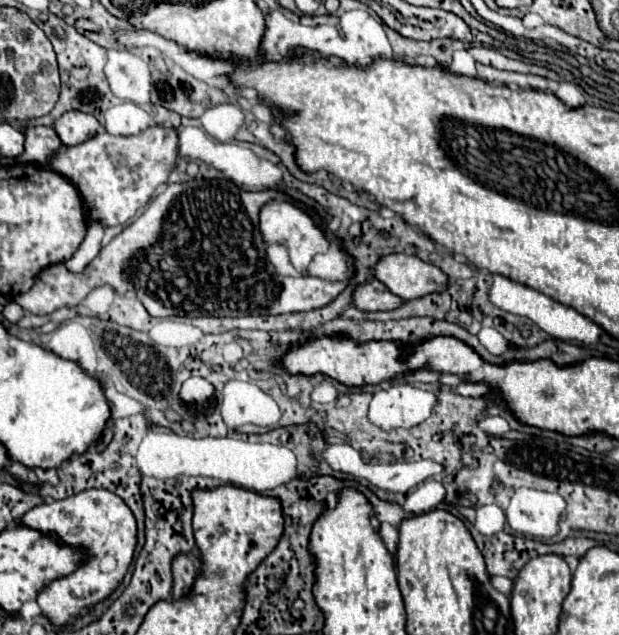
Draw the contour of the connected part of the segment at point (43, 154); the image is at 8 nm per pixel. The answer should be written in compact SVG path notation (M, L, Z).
M30 126L24 136L24 152L16 156L18 164L44 164L62 146L54 128L48 126Z

